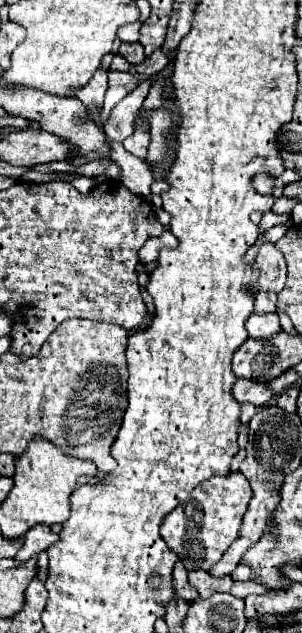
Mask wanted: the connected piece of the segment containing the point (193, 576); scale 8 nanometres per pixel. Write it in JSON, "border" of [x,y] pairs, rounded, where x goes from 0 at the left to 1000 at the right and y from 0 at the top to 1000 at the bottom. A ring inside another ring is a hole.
{"border":[[[636,900],[623,904],[623,916],[629,926],[656,932],[662,945],[695,945],[709,935],[762,935],[768,929],[768,913],[742,910],[742,913],[709,913],[675,900]]]}

